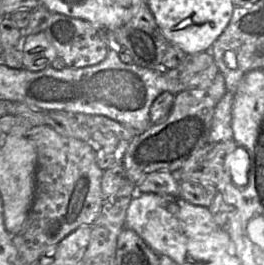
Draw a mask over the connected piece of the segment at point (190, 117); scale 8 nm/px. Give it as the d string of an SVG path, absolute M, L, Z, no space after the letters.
M219 72L208 87L188 89L176 94L164 121L151 124L120 149L120 162L126 178L138 186L152 172L177 173L191 156L208 143L214 109L226 91L225 79Z

